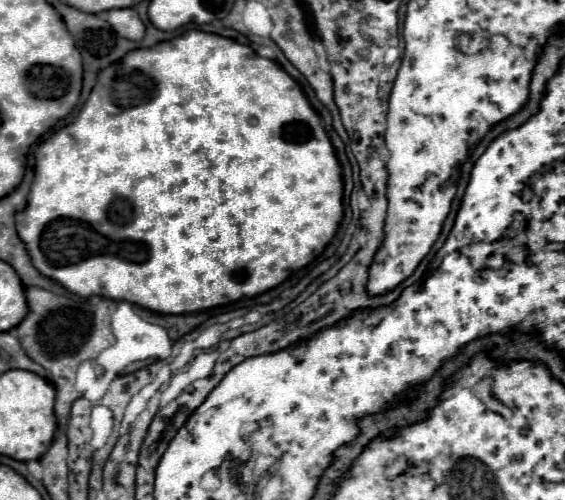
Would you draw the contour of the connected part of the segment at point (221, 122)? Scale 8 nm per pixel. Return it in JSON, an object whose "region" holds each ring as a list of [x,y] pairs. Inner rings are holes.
{"region":[[[186,31],[186,33],[182,33],[182,35],[178,35],[178,37],[170,39],[170,41],[158,43],[154,47],[130,51],[118,63],[112,63],[110,67],[102,69],[98,73],[98,79],[100,81],[94,85],[88,101],[80,109],[80,113],[74,119],[74,123],[68,125],[68,127],[64,127],[64,129],[60,129],[60,131],[56,131],[56,133],[52,133],[46,141],[42,141],[38,145],[38,149],[36,149],[36,175],[34,175],[34,183],[32,183],[32,189],[30,189],[30,195],[28,195],[28,207],[16,213],[16,231],[18,231],[18,237],[26,245],[26,251],[30,255],[34,267],[44,277],[54,279],[64,289],[68,289],[70,293],[76,293],[80,297],[100,295],[100,297],[108,297],[108,299],[114,299],[114,301],[128,301],[128,303],[146,307],[150,311],[162,313],[162,315],[182,315],[182,313],[196,313],[196,311],[212,309],[212,307],[218,307],[218,305],[228,305],[230,301],[238,301],[242,297],[260,295],[260,293],[264,293],[264,291],[280,285],[286,279],[286,271],[298,271],[298,269],[306,267],[308,263],[312,263],[324,251],[324,247],[330,243],[330,239],[334,237],[334,233],[338,229],[338,223],[342,221],[342,213],[344,213],[342,211],[342,169],[340,169],[340,165],[336,161],[336,155],[334,155],[330,139],[326,137],[324,129],[320,127],[318,115],[308,105],[308,101],[306,101],[304,93],[300,91],[298,83],[278,63],[274,63],[270,59],[264,59],[264,57],[258,57],[252,51],[252,47],[240,45],[240,43],[236,43],[232,39],[226,39],[226,37],[220,37],[220,35],[214,35],[214,33],[204,33],[204,31]]]}

